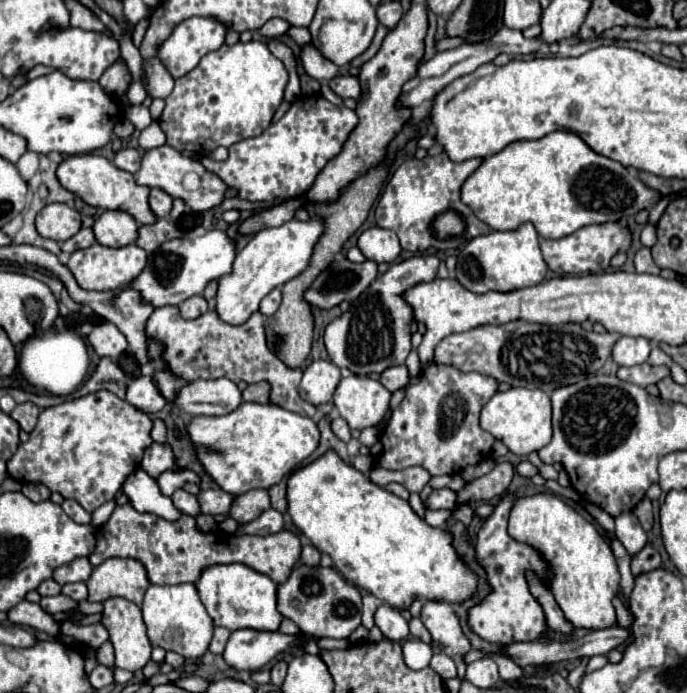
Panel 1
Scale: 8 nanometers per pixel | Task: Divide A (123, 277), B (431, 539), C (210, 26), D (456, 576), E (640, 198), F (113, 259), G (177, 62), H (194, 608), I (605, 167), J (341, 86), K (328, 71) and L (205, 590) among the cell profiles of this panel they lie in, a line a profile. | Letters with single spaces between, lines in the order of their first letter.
A F
B D
C G
E I
H
J
K
L

